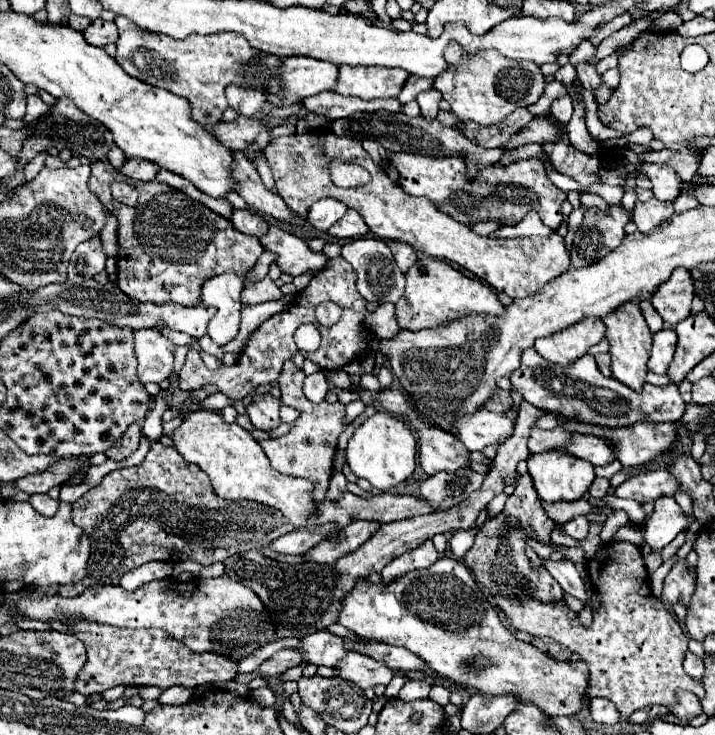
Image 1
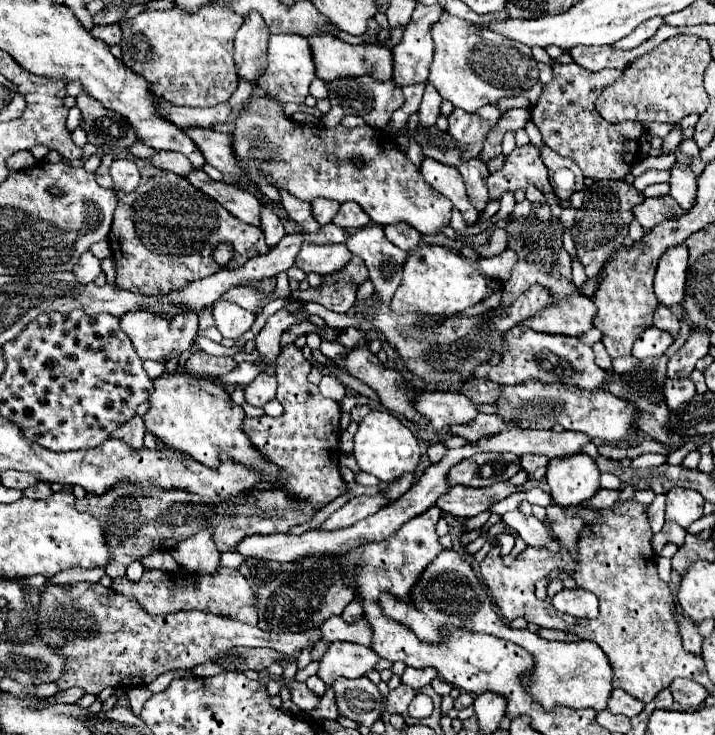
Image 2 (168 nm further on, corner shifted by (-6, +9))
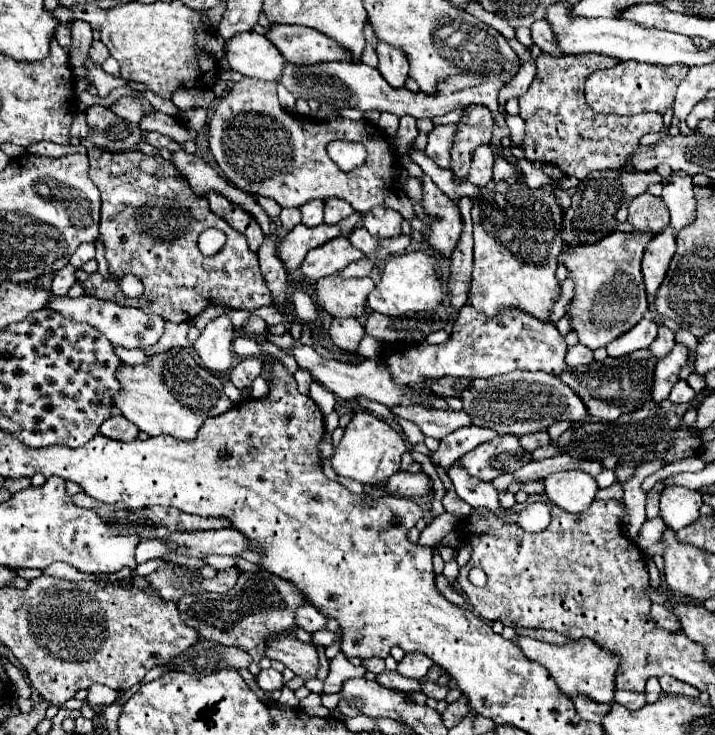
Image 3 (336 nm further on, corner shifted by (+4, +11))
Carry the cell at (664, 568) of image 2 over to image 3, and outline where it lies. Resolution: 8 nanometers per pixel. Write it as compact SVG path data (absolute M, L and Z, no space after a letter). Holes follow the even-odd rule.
M653 604L651 612L653 612L653 618L657 620L657 626L661 626L665 630L671 630L671 632L677 632L681 628L679 620L677 620L677 616L673 612L673 608L669 608L665 604Z

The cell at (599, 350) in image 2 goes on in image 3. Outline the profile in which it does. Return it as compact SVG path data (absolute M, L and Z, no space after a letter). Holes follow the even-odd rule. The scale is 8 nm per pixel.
M577 344L573 348L567 350L567 356L565 356L565 362L575 368L575 366L583 366L583 364L591 364L593 362L593 350Z

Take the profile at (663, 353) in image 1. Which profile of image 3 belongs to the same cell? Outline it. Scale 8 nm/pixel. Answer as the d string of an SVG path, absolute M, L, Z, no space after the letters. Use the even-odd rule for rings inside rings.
M643 318L629 332L625 332L617 340L609 342L605 348L607 348L609 356L625 356L625 354L631 354L635 350L649 348L655 338L657 338L657 324L653 320Z

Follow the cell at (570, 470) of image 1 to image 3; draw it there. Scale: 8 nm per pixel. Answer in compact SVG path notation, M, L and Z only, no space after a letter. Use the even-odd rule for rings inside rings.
M583 470L555 472L545 478L545 492L549 500L575 514L591 506L597 490L595 478Z

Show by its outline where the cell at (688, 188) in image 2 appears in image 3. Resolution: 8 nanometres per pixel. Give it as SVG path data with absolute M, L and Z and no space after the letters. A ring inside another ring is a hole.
M673 174L673 182L663 186L661 198L665 200L671 212L671 228L679 232L681 228L689 226L695 220L695 196L691 176Z

